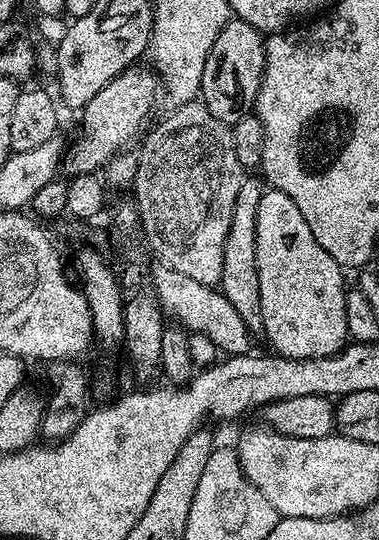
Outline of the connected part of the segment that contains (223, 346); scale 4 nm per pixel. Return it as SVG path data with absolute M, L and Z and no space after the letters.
M158 265L152 271L152 286L154 296L158 298L158 304L167 320L173 321L187 332L204 333L204 337L211 339L218 346L219 352L227 356L251 354L252 336L248 325L244 325L240 313L236 313L236 308L218 287L200 285L200 281L192 281L192 277L184 277L184 273L176 273L165 265Z

